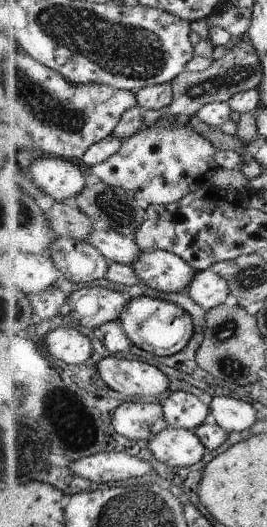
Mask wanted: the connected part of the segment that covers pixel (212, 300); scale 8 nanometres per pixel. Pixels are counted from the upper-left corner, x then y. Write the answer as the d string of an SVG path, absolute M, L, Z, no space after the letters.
M214 269L198 271L196 280L188 290L188 295L205 309L206 313L221 307L228 301L230 294L229 282Z

